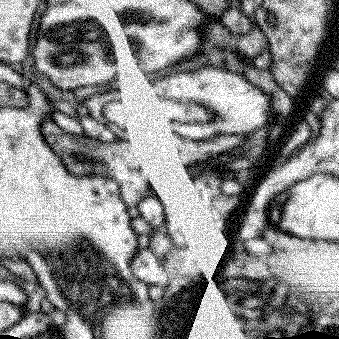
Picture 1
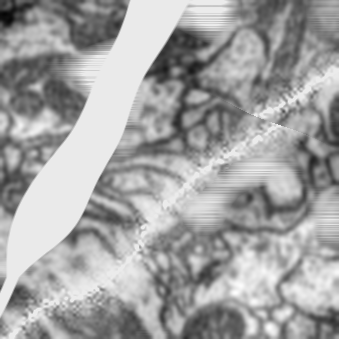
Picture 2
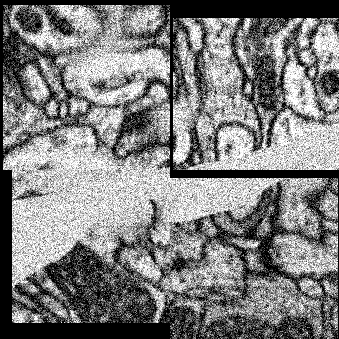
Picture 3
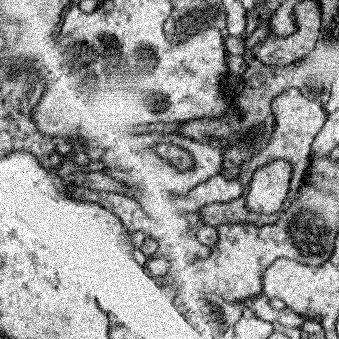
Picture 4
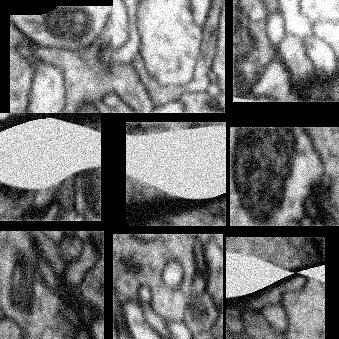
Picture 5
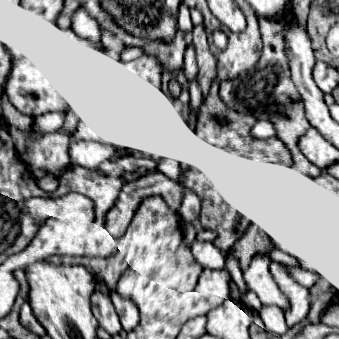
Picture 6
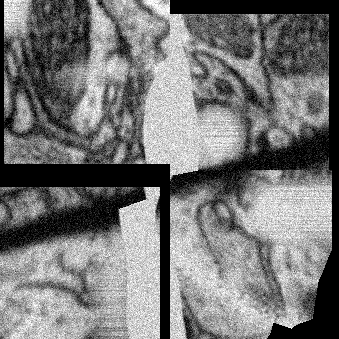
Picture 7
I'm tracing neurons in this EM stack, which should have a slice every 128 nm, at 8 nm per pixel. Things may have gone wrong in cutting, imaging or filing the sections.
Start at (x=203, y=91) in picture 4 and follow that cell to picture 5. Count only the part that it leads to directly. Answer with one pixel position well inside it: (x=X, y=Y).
(x=170, y=36)

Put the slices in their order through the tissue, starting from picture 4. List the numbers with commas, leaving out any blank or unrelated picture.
4, 2, 1, 3, 6, 7, 5

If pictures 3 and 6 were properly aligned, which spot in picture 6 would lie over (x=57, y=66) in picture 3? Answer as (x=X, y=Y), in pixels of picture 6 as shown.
(x=53, y=143)

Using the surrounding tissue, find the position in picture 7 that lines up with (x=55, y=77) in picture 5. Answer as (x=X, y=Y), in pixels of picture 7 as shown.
(x=216, y=74)

